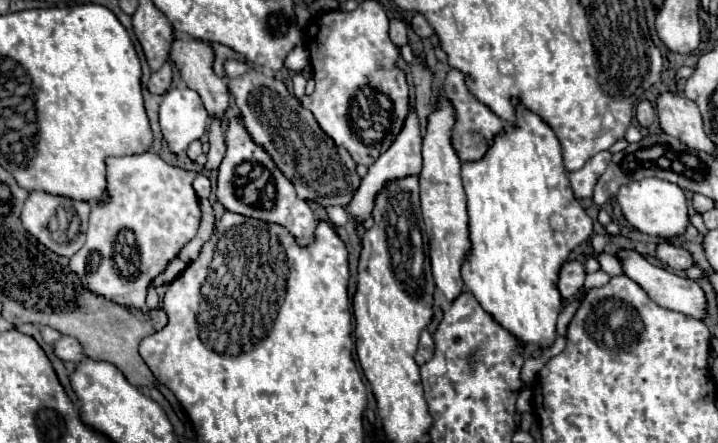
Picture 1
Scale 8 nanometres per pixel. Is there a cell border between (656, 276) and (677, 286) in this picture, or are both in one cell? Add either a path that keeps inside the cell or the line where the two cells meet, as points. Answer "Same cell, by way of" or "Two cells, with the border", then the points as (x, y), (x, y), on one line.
Same cell, by way of (669, 282)

